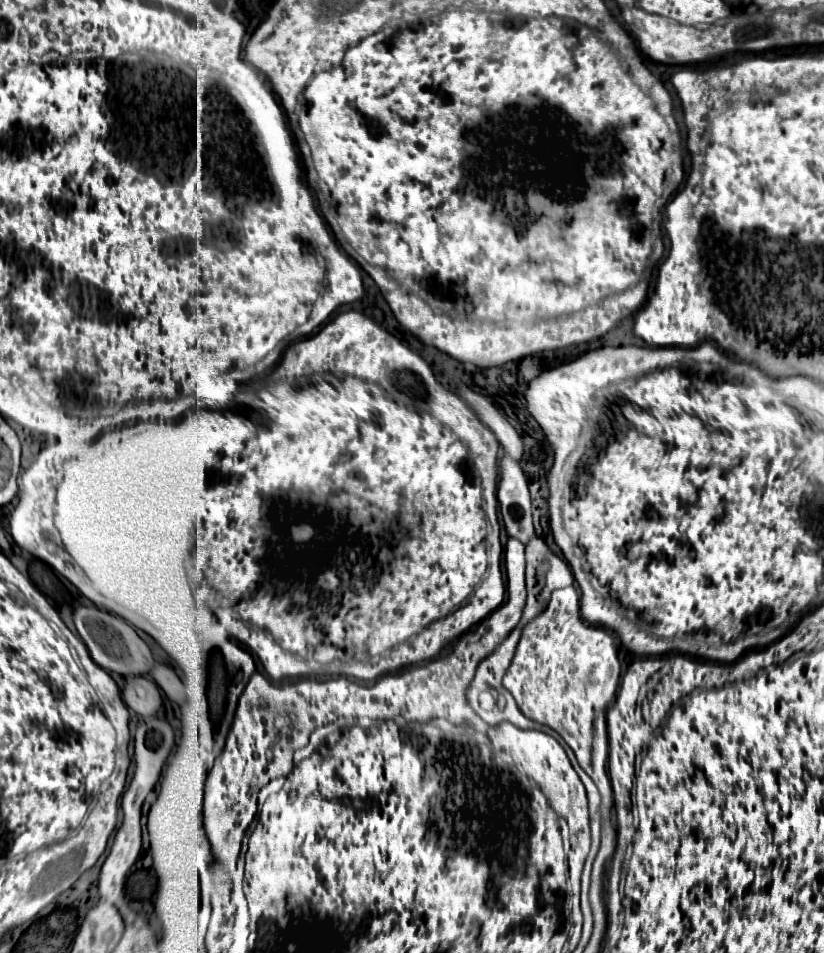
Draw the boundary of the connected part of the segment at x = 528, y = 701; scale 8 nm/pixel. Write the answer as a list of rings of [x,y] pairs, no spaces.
[[[562,588],[552,594],[548,608],[526,628],[516,656],[504,676],[518,708],[529,719],[555,730],[573,750],[577,761],[594,780],[602,796],[602,844],[594,860],[592,882],[604,882],[606,862],[616,850],[616,828],[612,826],[612,786],[606,774],[608,734],[606,708],[614,701],[620,683],[620,660],[612,632],[584,622],[576,590]]]

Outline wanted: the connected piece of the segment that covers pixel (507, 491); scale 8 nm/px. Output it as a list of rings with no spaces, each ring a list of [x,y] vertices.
[[[508,456],[502,458],[502,478],[498,486],[498,502],[504,520],[504,528],[508,536],[528,544],[534,536],[534,522],[532,522],[532,502],[528,492],[528,482],[522,468],[510,460]]]

